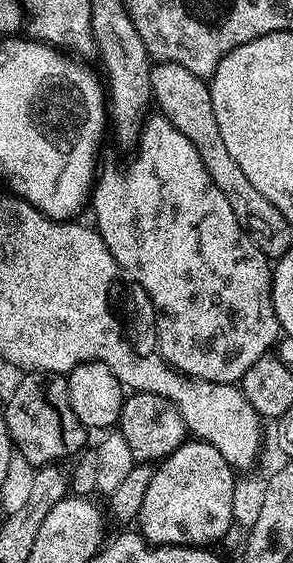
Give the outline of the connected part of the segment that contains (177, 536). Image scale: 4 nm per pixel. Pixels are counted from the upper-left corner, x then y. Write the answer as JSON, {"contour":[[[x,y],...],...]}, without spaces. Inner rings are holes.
{"contour":[[[185,440],[170,457],[155,467],[150,480],[150,488],[146,488],[146,496],[142,496],[142,508],[138,519],[139,533],[144,535],[145,542],[153,546],[199,546],[207,547],[208,542],[216,542],[232,526],[232,513],[236,510],[236,478],[237,471],[210,444],[199,440]]]}

